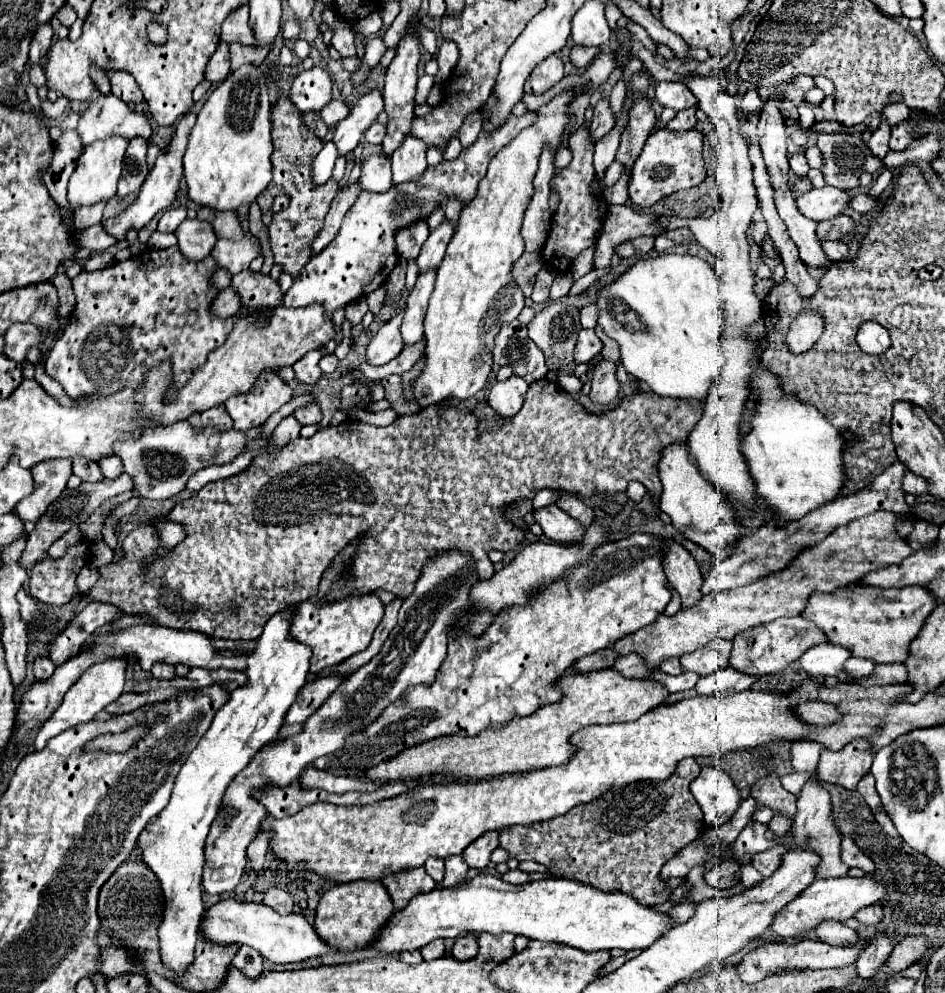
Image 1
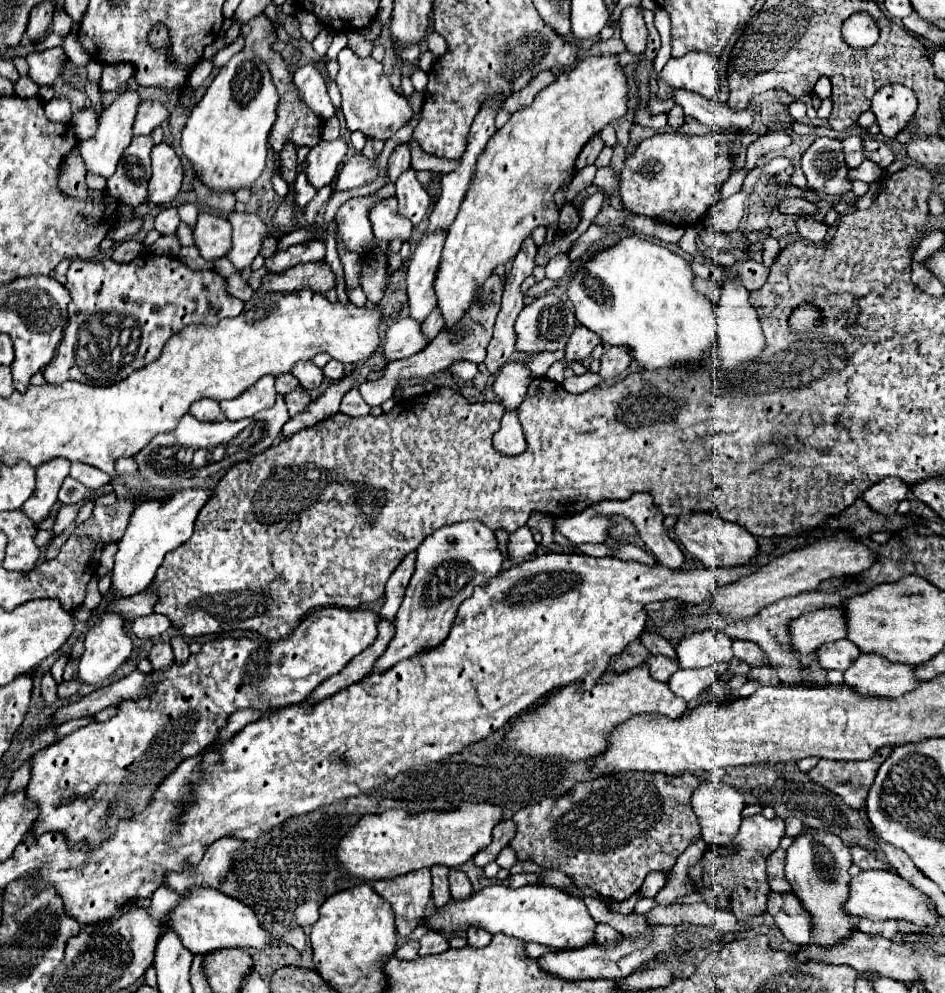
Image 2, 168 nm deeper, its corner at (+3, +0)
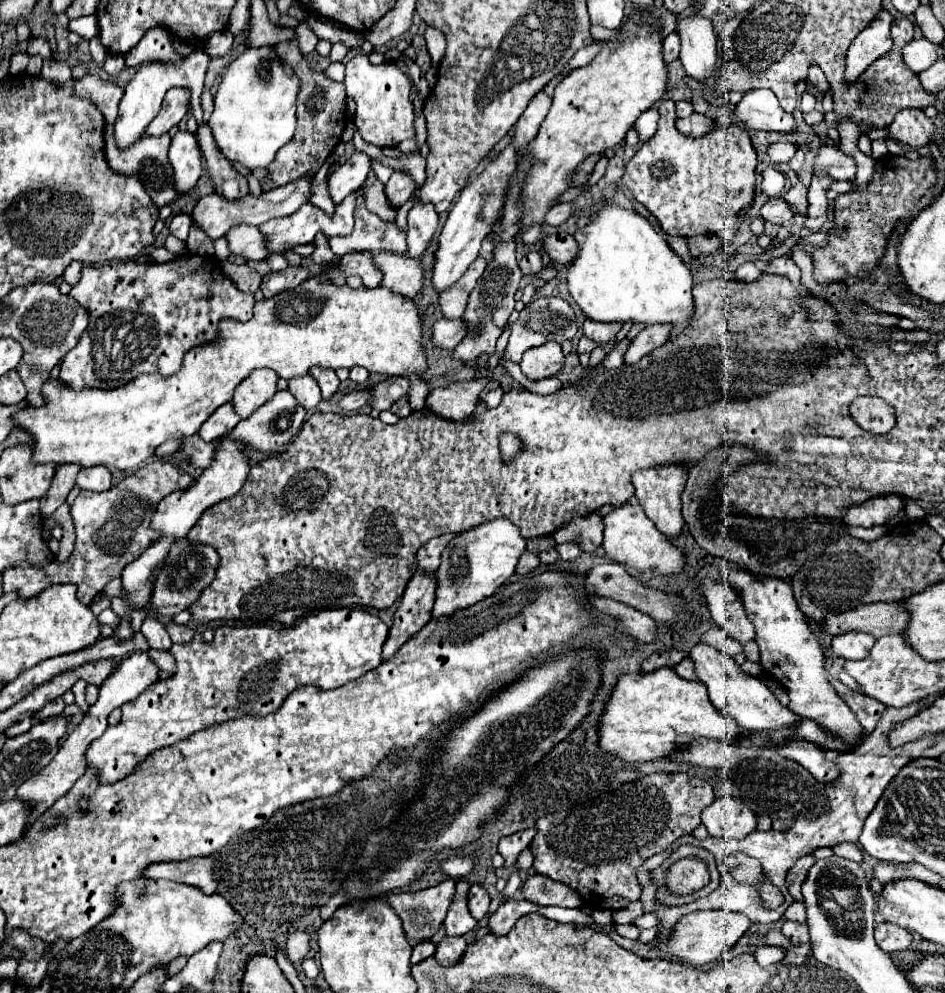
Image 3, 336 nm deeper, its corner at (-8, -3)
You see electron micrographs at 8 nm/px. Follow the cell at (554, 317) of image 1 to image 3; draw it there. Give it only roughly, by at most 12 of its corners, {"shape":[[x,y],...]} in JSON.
{"shape":[[560,297],[528,303],[510,327],[504,359],[572,341],[576,315]]}

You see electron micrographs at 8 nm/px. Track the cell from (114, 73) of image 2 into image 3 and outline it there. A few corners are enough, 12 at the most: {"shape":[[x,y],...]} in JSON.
{"shape":[[110,55],[104,71],[110,77],[118,77],[126,63],[118,55]]}

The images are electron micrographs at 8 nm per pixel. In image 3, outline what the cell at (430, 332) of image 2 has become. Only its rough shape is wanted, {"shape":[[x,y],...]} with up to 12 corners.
{"shape":[[478,257],[438,299],[446,319],[460,319],[466,299],[486,269]]}

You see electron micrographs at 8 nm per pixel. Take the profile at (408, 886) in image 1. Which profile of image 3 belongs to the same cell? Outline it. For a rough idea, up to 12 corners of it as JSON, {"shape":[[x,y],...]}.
{"shape":[[452,879],[414,893],[388,893],[404,933],[430,939],[452,901]]}

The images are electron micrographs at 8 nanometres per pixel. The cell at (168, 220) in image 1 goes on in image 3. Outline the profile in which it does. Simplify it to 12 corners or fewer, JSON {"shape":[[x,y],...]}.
{"shape":[[176,213],[168,227],[174,237],[186,241],[190,215]]}

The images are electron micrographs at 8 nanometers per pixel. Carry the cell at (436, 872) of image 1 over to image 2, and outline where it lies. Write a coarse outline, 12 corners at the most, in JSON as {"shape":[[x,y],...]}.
{"shape":[[443,866],[431,868],[433,904],[437,910],[451,900]]}

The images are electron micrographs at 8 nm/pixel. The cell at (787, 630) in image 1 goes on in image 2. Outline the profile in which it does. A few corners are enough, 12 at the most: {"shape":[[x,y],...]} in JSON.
{"shape":[[845,606],[791,622],[793,650],[811,654],[847,636]]}

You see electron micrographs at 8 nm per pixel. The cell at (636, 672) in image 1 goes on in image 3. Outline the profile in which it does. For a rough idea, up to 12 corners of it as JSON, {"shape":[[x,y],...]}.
{"shape":[[684,657],[674,671],[688,681],[696,681],[694,663]]}

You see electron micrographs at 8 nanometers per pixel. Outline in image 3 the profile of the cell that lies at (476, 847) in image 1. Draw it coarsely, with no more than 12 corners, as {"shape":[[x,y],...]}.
{"shape":[[534,829],[502,837],[498,853],[504,867],[514,867],[518,855],[530,845]]}

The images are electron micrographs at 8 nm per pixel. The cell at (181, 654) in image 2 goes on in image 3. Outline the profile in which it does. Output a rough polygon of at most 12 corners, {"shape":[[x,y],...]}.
{"shape":[[168,623],[172,643],[190,643],[194,631],[186,625]]}

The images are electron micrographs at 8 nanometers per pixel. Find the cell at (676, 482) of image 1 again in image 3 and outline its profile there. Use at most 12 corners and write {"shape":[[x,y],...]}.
{"shape":[[728,571],[788,707],[856,745],[786,579]]}

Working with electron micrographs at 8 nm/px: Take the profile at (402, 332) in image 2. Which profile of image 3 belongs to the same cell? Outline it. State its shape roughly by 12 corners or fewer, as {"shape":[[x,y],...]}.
{"shape":[[438,319],[430,339],[440,349],[454,349],[466,325]]}

